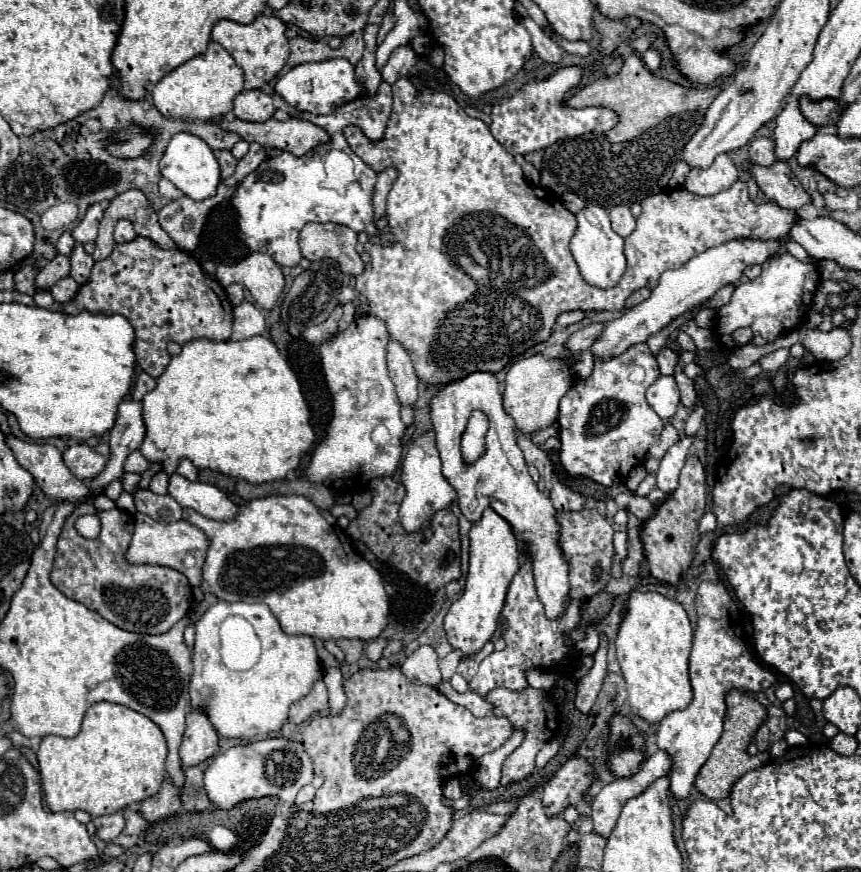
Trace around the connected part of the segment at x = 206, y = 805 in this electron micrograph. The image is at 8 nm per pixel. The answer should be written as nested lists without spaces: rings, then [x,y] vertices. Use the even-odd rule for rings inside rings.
[[[188,767],[184,769],[186,781],[182,787],[182,803],[186,811],[206,811],[212,809],[212,801],[206,797],[206,789],[202,789],[202,769]]]

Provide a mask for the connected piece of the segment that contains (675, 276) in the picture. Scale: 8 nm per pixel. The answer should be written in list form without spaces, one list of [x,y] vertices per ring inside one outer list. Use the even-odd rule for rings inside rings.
[[[750,239],[730,241],[730,243],[712,247],[704,253],[692,257],[680,269],[664,271],[658,287],[652,291],[652,295],[644,303],[632,307],[622,317],[618,317],[606,325],[602,335],[594,341],[592,353],[600,359],[610,359],[614,355],[624,353],[630,345],[644,343],[650,335],[654,335],[662,327],[666,327],[672,319],[686,313],[690,307],[698,305],[700,301],[710,299],[720,287],[736,283],[742,277],[744,267],[754,265],[754,263],[764,263],[770,255],[774,255],[778,251],[778,245],[780,245],[780,241],[750,241]]]

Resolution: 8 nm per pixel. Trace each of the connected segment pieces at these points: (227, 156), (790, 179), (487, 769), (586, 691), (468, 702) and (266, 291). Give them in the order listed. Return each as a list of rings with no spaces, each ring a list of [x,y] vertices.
[[[222,149],[218,153],[218,163],[220,163],[220,169],[222,169],[222,173],[220,173],[222,179],[226,179],[226,177],[230,177],[234,173],[234,157],[232,157],[232,153],[228,149]]]
[[[776,161],[772,167],[752,165],[750,173],[754,175],[762,193],[784,209],[796,211],[802,205],[812,203],[812,197],[802,189],[800,181],[794,177],[786,161]]]
[[[514,731],[514,735],[496,751],[492,751],[490,755],[482,755],[476,759],[476,769],[474,769],[474,779],[482,783],[482,787],[486,789],[496,789],[500,785],[500,769],[504,759],[522,743],[524,733],[522,731]]]
[[[600,633],[600,647],[592,655],[594,665],[592,665],[590,673],[580,681],[580,687],[578,687],[578,693],[576,693],[576,709],[582,711],[584,715],[592,709],[592,705],[596,701],[596,695],[602,687],[602,681],[606,677],[606,655],[608,655],[608,637],[604,633]]]
[[[442,681],[436,689],[438,689],[442,695],[446,695],[450,701],[454,701],[454,703],[466,707],[468,711],[472,711],[476,717],[486,717],[486,715],[492,711],[492,705],[490,705],[484,697],[476,695],[474,691],[468,691],[468,693],[462,693],[462,695],[460,695],[460,693],[456,693],[456,691],[452,689],[452,685],[450,685],[448,681]]]
[[[250,253],[236,265],[218,265],[216,279],[224,287],[232,283],[244,285],[264,309],[274,307],[284,289],[282,269],[268,253]]]

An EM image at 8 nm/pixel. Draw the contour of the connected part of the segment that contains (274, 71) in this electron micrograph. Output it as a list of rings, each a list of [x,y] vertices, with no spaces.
[[[260,15],[250,25],[240,25],[222,19],[212,29],[212,41],[220,43],[234,57],[234,61],[244,69],[244,89],[258,89],[264,83],[270,83],[286,65],[290,53],[284,35],[284,23],[278,17],[266,17],[266,15]]]

